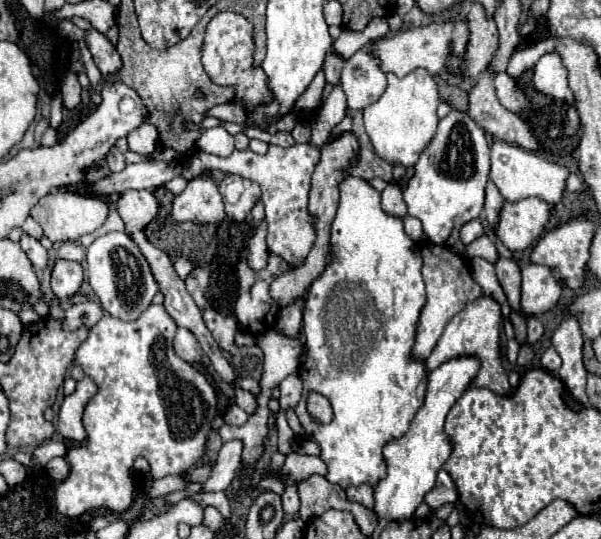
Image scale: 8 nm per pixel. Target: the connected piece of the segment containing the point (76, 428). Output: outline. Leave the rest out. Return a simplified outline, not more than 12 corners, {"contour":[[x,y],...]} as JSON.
{"contour":[[89,376],[65,398],[57,432],[65,440],[85,440],[83,408],[95,392]]}

